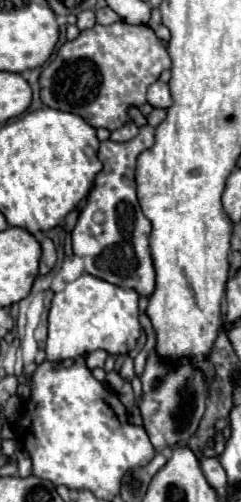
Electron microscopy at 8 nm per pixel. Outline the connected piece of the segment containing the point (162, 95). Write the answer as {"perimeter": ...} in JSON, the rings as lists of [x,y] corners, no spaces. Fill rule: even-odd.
{"perimeter":[[[154,82],[150,88],[148,88],[148,104],[152,106],[152,108],[162,108],[162,110],[166,110],[166,108],[170,108],[170,102],[172,102],[172,98],[170,98],[170,88],[168,88],[168,84],[164,84],[164,82]]]}

